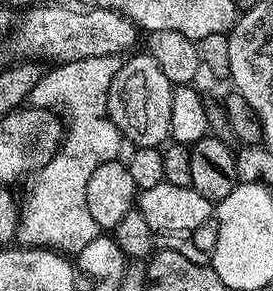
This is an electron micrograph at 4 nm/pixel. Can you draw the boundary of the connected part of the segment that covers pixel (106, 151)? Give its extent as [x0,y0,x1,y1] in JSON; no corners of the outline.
[16,54,123,255]

